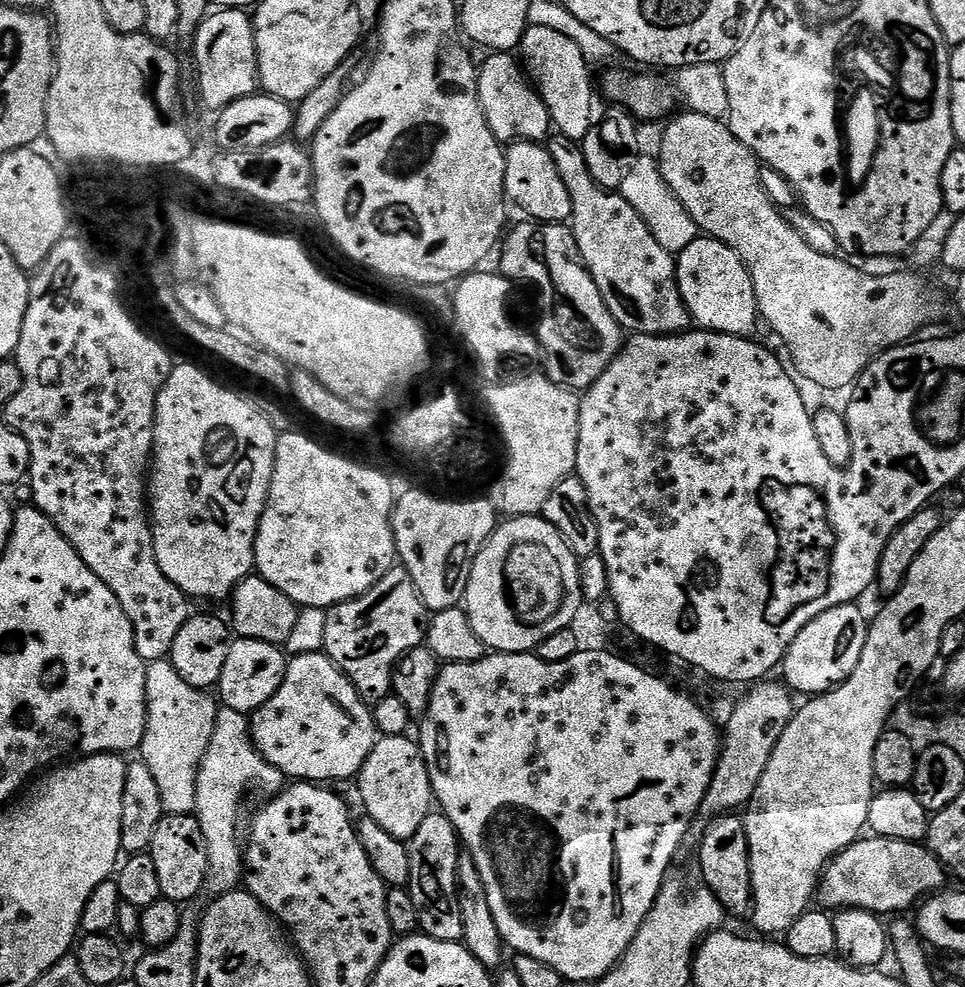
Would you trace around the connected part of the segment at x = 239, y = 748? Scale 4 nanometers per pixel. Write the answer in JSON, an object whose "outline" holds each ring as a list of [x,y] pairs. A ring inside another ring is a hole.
{"outline":[[[218,707],[213,736],[209,748],[197,770],[198,794],[196,795],[195,818],[202,826],[206,838],[208,855],[208,883],[206,892],[215,898],[225,892],[237,891],[244,871],[244,848],[242,847],[242,824],[240,828],[240,807],[248,792],[248,783],[260,780],[268,794],[275,794],[285,787],[286,777],[278,766],[270,766],[266,758],[252,745],[252,722],[247,712],[233,708]]]}

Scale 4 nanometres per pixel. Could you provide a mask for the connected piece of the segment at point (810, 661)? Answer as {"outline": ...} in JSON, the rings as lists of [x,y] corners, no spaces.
{"outline":[[[859,603],[843,604],[834,610],[826,610],[818,618],[814,618],[814,622],[810,622],[798,634],[798,638],[794,638],[794,642],[788,647],[788,652],[784,655],[782,665],[783,683],[787,685],[793,693],[808,692],[804,694],[819,694],[828,692],[831,688],[837,688],[844,679],[852,673],[854,666],[858,666],[858,658],[862,658],[862,646],[866,646],[866,638],[868,637],[869,621],[864,620],[864,616],[860,613]]]}

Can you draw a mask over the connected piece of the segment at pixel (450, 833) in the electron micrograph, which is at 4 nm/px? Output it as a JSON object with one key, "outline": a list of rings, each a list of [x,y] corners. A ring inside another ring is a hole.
{"outline":[[[439,810],[429,812],[426,818],[422,818],[422,826],[418,826],[412,835],[408,853],[410,878],[407,889],[412,893],[414,907],[418,910],[419,931],[442,942],[463,941],[462,910],[458,910],[456,893],[456,871],[462,845],[450,818],[446,818]]]}

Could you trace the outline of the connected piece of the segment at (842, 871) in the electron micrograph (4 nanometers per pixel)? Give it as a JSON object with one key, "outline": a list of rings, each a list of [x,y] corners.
{"outline":[[[875,834],[867,838],[855,840],[846,850],[828,863],[824,875],[820,877],[818,900],[825,909],[839,910],[842,908],[861,908],[867,912],[875,912],[877,916],[887,917],[887,912],[892,914],[904,914],[907,908],[915,909],[925,898],[941,891],[945,887],[944,876],[946,869],[923,843],[914,840],[895,840]]]}

